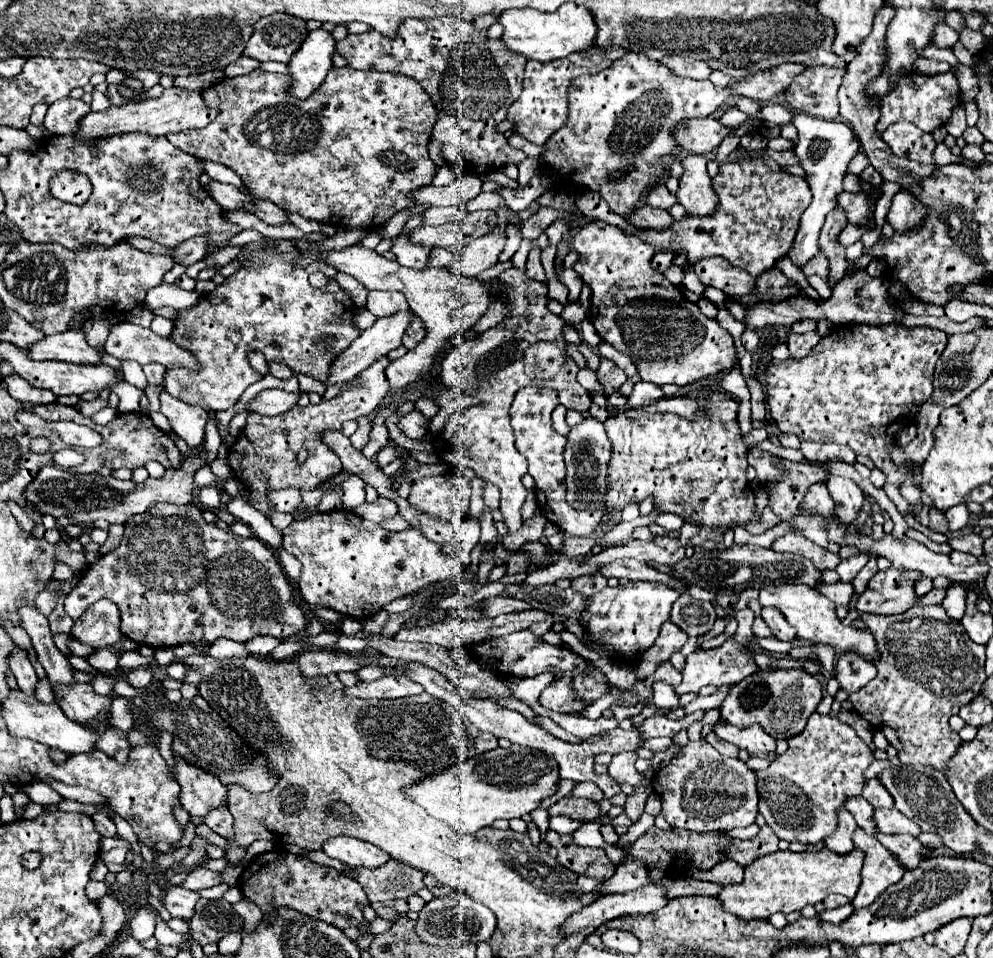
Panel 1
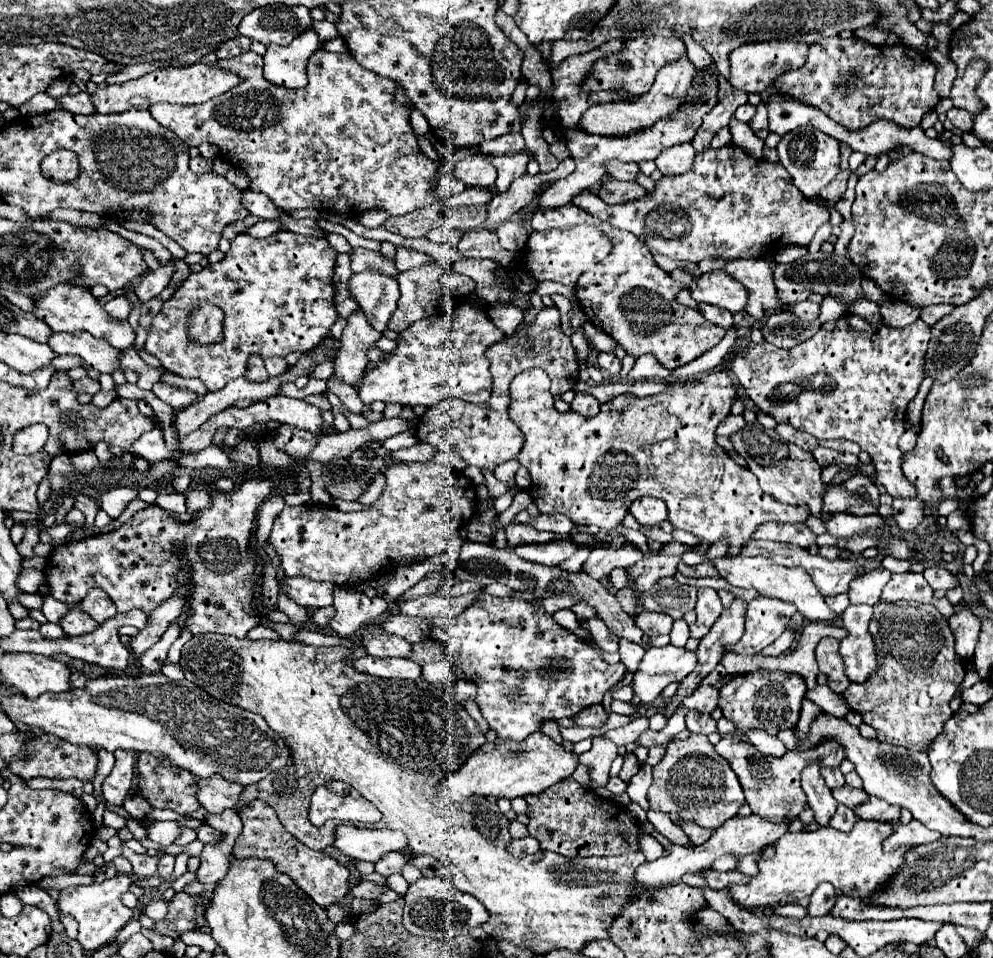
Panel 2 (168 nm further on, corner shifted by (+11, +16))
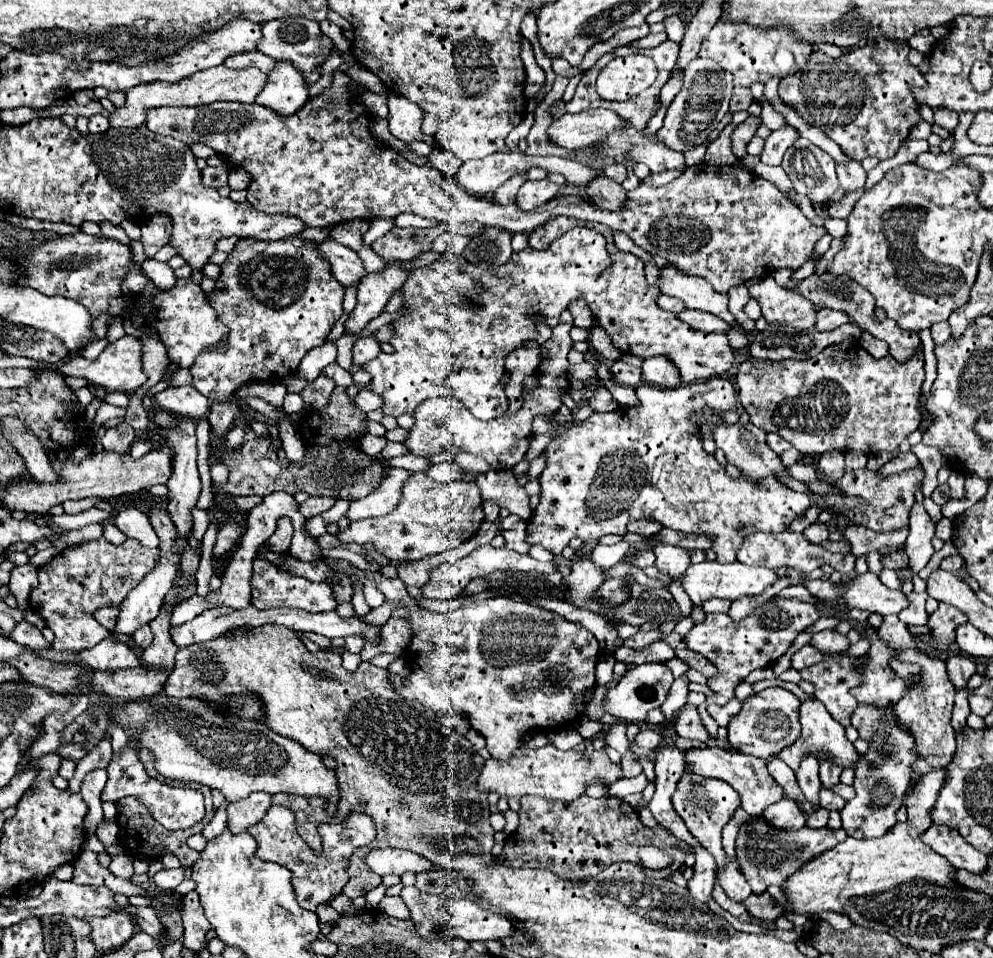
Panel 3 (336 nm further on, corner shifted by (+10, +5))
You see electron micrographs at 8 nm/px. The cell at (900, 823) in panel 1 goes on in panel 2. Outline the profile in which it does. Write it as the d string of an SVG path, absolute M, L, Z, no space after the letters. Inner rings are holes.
M852 786L836 788L836 790L832 790L832 796L834 796L840 804L844 804L844 806L848 806L848 808L856 808L856 806L860 806L860 804L864 804L864 802L870 800L870 796L868 796L864 790L858 790L858 788L852 788Z

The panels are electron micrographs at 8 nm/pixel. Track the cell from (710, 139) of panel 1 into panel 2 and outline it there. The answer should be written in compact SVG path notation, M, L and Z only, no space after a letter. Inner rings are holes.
M682 58L674 64L668 64L658 72L656 82L652 84L650 92L646 92L644 96L636 96L632 100L620 102L620 104L592 106L588 112L584 112L580 128L588 134L600 134L600 136L628 136L628 134L636 134L644 128L650 128L658 120L670 116L672 112L678 112L684 106L686 96L688 96L688 88L692 86L694 76L696 76L696 70L688 62L688 58Z

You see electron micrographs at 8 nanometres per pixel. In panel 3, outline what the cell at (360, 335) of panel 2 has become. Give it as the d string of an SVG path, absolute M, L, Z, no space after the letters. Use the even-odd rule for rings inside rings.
M391 263L383 271L377 271L361 279L357 287L357 305L349 315L349 319L345 321L347 335L361 333L365 325L383 311L383 307L389 303L393 293L397 293L403 287L409 275L411 271Z

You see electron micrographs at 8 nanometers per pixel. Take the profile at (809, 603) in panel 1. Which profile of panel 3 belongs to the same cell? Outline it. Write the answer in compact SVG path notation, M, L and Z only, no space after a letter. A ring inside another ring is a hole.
M703 561L697 565L689 565L687 571L679 577L685 593L691 597L695 607L701 607L711 597L721 597L735 601L745 595L759 595L765 587L771 587L777 581L777 573L765 567L749 567L739 561L733 563L717 563L717 561Z

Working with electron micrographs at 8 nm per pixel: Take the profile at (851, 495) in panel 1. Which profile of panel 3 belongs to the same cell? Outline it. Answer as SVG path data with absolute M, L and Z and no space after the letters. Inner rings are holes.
M815 523L815 525L807 527L807 529L803 531L803 535L805 535L805 539L807 539L809 543L821 545L821 543L829 537L829 529L827 529L827 525L823 525L823 523Z

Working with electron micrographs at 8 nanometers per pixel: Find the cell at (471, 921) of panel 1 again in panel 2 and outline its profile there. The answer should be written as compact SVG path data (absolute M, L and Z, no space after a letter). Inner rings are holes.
M420 878L410 884L404 894L404 928L414 936L428 938L452 938L460 934L468 934L472 928L482 926L488 920L486 908L470 894L460 892L446 878Z

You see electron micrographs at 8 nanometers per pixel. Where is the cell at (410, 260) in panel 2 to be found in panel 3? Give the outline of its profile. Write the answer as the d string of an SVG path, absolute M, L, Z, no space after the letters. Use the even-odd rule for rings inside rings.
M589 227L567 231L563 237L553 241L547 251L525 247L523 251L513 253L505 265L495 269L473 267L461 255L441 255L435 263L415 269L401 287L405 315L389 323L395 331L389 341L395 351L379 353L363 367L371 375L369 389L383 397L383 413L394 417L411 415L419 403L431 397L455 397L481 421L501 417L509 407L509 399L503 391L507 375L505 359L509 353L525 347L525 341L535 341L539 319L549 327L559 325L561 311L565 311L571 301L579 299L607 267L609 255L605 249L605 237Z

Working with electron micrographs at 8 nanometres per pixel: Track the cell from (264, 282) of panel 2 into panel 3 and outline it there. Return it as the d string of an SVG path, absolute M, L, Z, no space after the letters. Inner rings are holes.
M297 235L277 243L239 239L221 265L221 277L209 305L227 325L229 337L225 345L207 349L195 359L193 387L209 401L229 401L243 383L271 377L281 381L293 375L301 359L327 339L335 321L343 315L343 287L333 279L329 261L319 255L313 241ZM277 347L287 347L287 361Z

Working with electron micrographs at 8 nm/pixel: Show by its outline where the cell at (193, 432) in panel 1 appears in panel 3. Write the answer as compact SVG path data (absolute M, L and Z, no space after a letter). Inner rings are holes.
M169 387L155 395L157 405L165 407L167 411L173 411L181 417L193 417L201 419L209 411L209 399L201 395L195 387Z

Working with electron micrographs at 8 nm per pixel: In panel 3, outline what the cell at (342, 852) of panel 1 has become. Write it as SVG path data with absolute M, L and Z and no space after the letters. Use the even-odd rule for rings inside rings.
M375 849L367 855L367 865L371 867L371 871L379 875L385 875L385 873L403 875L407 871L423 873L433 869L433 865L425 857L405 849Z

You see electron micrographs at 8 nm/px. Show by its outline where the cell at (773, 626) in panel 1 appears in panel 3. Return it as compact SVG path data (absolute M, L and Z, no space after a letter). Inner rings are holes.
M773 599L769 605L757 609L755 613L747 615L741 621L733 621L727 613L707 613L707 619L699 625L695 625L687 633L687 649L701 653L705 659L709 659L719 673L707 679L707 687L713 691L711 697L707 697L704 703L697 707L703 727L709 735L717 735L719 725L715 719L707 713L707 705L716 704L723 706L735 697L735 687L755 669L771 667L781 655L787 653L789 645L793 645L795 637L811 627L821 617L821 611L815 603L801 601L801 599Z

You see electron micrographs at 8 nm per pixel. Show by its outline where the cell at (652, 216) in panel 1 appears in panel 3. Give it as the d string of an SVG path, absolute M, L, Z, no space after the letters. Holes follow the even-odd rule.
M599 175L587 185L587 199L601 209L621 209L625 205L625 189L613 179Z

